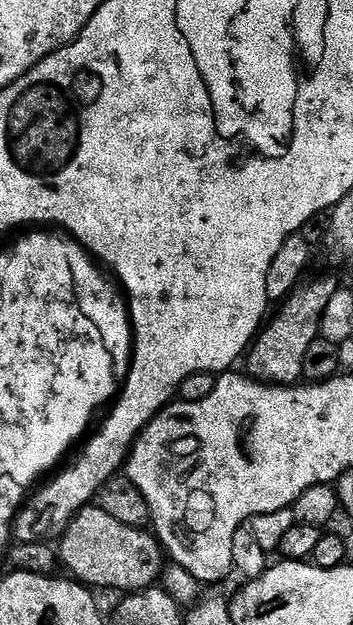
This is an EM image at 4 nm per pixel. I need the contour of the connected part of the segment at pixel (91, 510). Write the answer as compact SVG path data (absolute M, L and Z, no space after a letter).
M99 506L86 507L72 519L58 541L58 560L79 583L93 589L113 588L119 594L153 587L166 567L166 553L151 531L123 525Z

